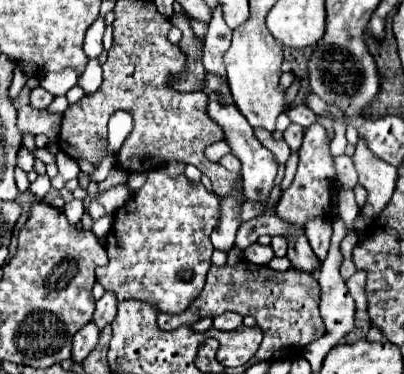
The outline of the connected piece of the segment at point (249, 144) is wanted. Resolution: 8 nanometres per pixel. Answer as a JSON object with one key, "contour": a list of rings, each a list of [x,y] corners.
{"contour":[[[207,74],[207,78],[205,78],[205,92],[207,92],[207,96],[209,96],[209,106],[207,106],[209,116],[223,128],[225,140],[229,142],[231,152],[233,152],[233,154],[241,160],[241,164],[243,164],[241,174],[243,174],[243,194],[245,194],[245,200],[247,200],[247,202],[267,200],[267,198],[269,198],[269,192],[271,192],[273,186],[275,186],[275,176],[277,176],[277,162],[275,162],[273,154],[255,138],[253,128],[249,126],[249,122],[245,120],[245,116],[241,116],[241,112],[237,110],[233,98],[231,98],[231,92],[229,92],[227,82],[223,82],[223,80],[221,80],[219,76],[215,76],[215,74]]]}

